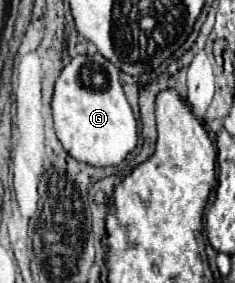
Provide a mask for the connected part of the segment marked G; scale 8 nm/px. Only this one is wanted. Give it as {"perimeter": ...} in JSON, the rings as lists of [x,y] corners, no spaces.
{"perimeter":[[[78,55],[62,69],[54,87],[54,131],[72,157],[92,167],[118,165],[138,145],[136,117],[126,101],[118,75],[120,69],[112,63],[98,57]]]}

